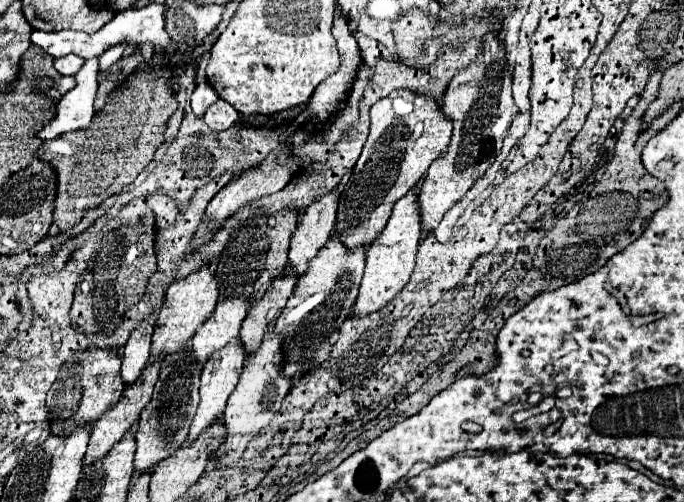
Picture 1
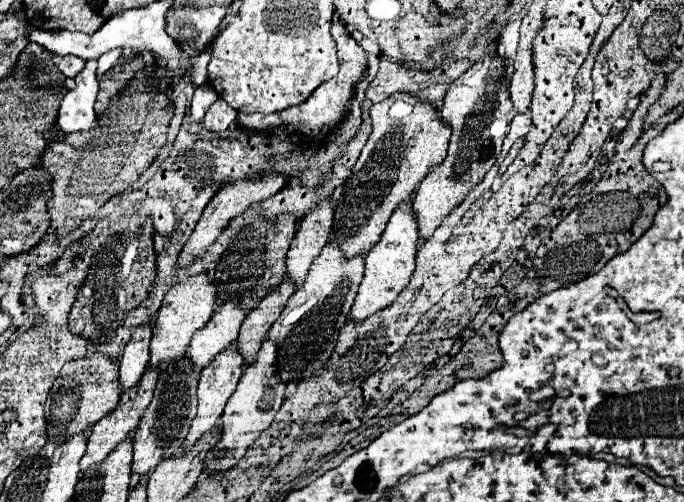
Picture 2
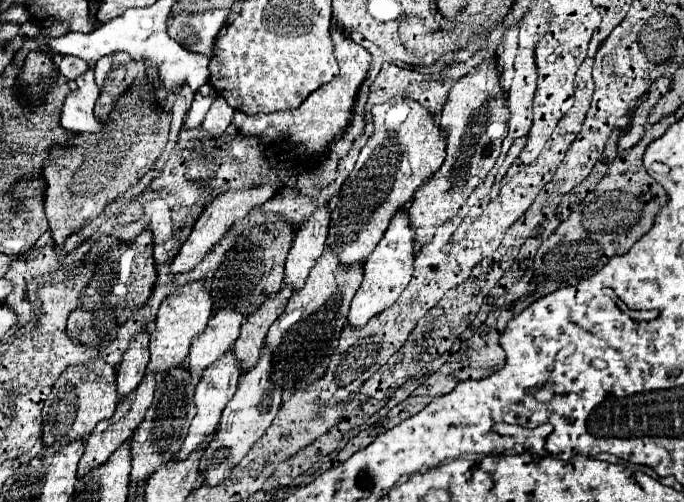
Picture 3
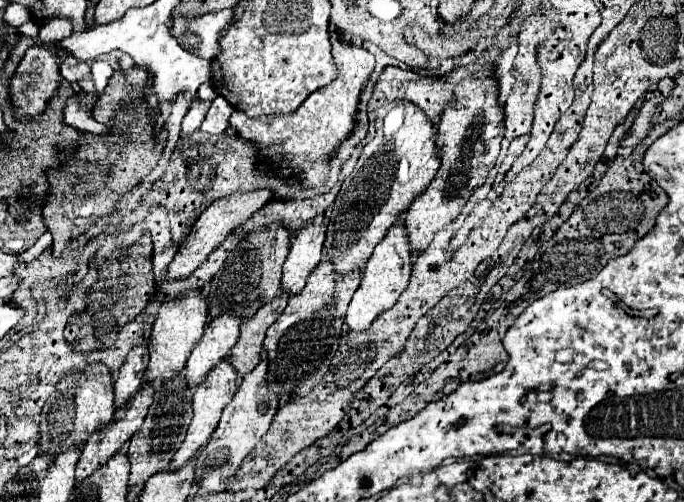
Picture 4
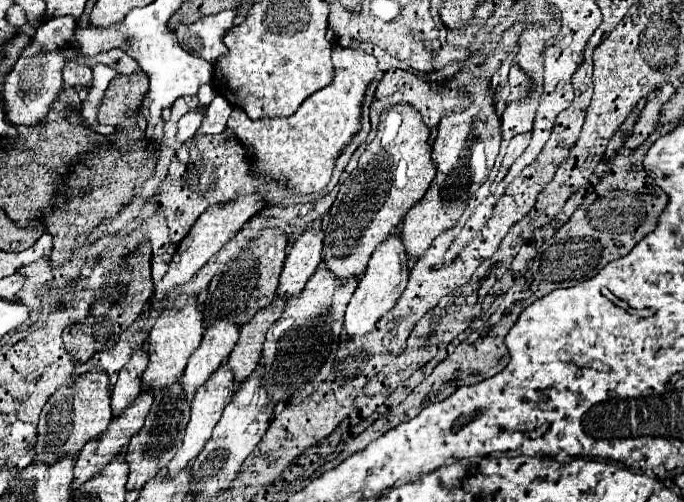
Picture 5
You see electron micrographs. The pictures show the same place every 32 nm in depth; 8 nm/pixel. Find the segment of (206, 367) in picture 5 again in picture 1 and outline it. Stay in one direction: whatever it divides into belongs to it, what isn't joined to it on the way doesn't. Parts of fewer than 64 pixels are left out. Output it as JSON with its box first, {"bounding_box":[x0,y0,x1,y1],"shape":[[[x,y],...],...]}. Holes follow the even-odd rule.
{"bounding_box":[192,298,248,366],"shape":[[[224,298],[220,304],[216,304],[214,312],[206,318],[206,322],[196,330],[192,338],[192,352],[200,366],[204,366],[204,360],[220,348],[224,348],[232,338],[238,336],[242,320],[248,312],[248,298]]]}

